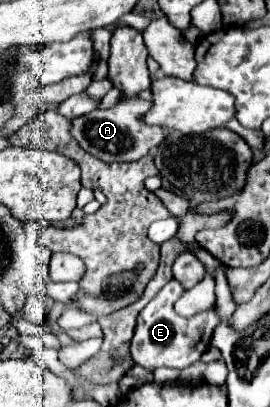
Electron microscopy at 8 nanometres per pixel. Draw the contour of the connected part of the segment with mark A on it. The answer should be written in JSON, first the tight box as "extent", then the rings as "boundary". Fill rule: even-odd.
{"extent":[72,98,166,162],"boundary":[[[128,98],[128,102],[118,102],[108,110],[92,110],[84,118],[72,120],[72,136],[80,142],[80,148],[88,150],[92,156],[104,162],[132,162],[150,154],[164,142],[166,134],[160,126],[150,126],[144,122],[144,114],[152,108],[150,100]]]}

